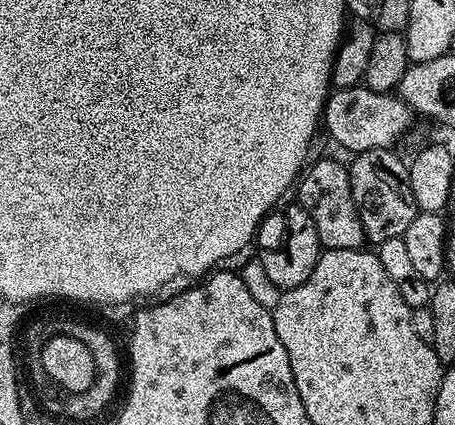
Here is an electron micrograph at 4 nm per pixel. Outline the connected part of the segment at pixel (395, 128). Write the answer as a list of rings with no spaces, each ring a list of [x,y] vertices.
[[[359,85],[352,89],[331,90],[326,96],[326,106],[322,108],[321,122],[324,131],[331,135],[344,150],[349,153],[370,151],[374,147],[393,148],[394,142],[410,127],[410,122],[416,119],[415,112],[399,99],[397,94],[381,95],[370,91],[366,86]]]

